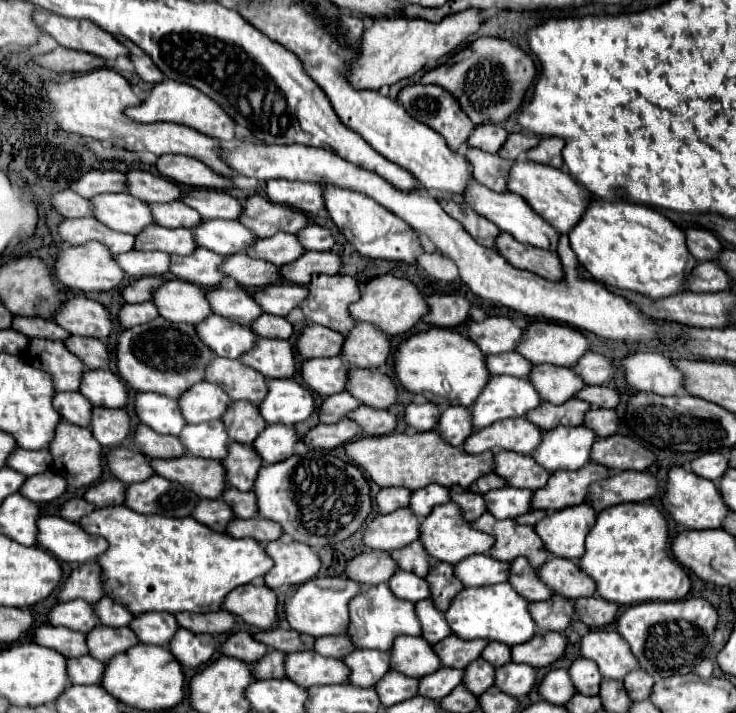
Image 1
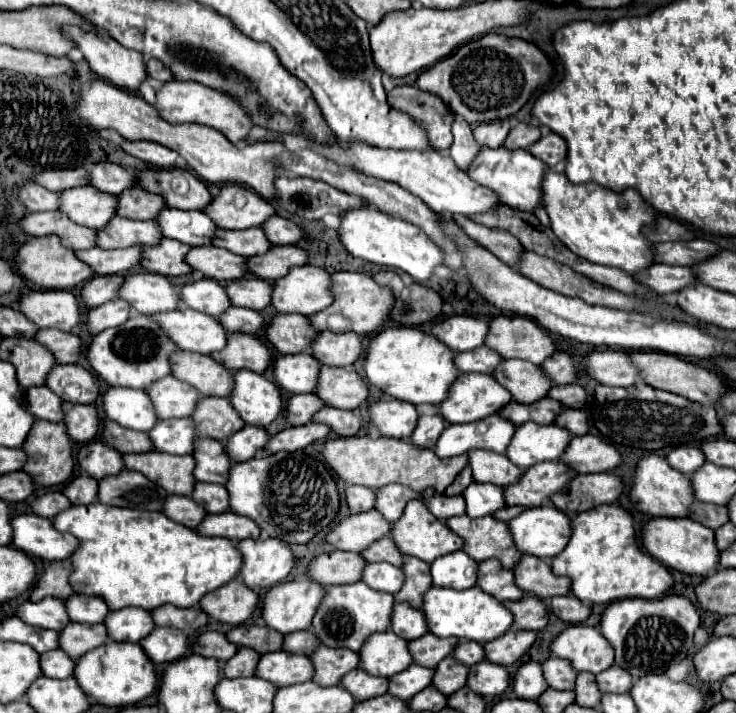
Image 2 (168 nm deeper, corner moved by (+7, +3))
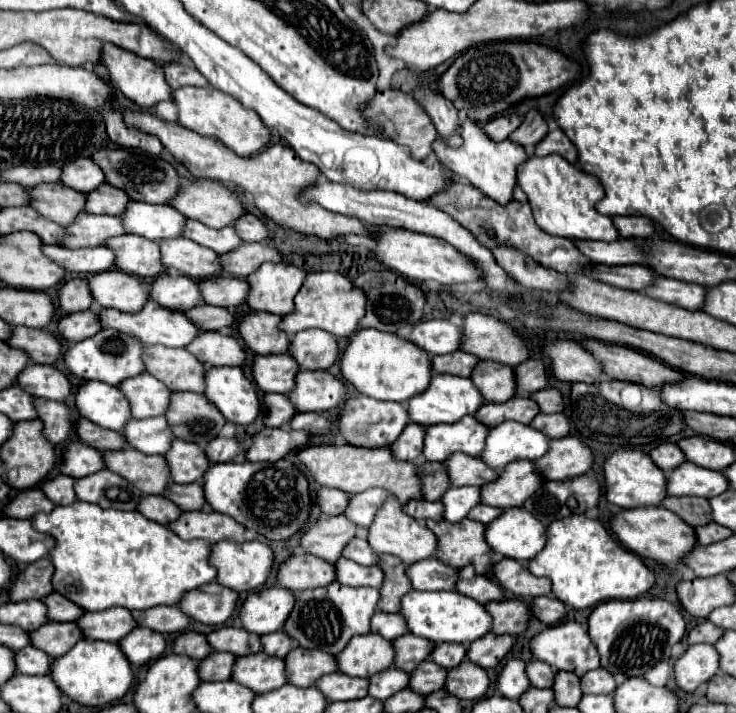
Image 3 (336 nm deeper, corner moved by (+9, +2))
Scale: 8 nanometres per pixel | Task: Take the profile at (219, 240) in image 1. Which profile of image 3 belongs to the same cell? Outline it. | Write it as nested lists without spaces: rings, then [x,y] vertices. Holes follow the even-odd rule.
[[[131,201],[129,207],[125,207],[121,221],[125,223],[127,233],[135,233],[151,241],[181,237],[181,231],[185,229],[185,217],[173,207],[141,201]]]

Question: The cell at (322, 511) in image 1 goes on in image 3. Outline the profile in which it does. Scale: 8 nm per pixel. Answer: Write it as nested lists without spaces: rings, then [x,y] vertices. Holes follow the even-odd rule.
[[[289,461],[275,463],[213,463],[205,471],[203,495],[217,513],[233,517],[245,529],[253,529],[271,541],[283,541],[295,535],[307,521],[313,505],[307,477]]]

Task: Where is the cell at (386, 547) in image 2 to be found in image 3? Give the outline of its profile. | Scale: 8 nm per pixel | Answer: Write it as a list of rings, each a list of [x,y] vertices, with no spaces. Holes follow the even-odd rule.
[[[355,537],[347,543],[347,547],[343,551],[343,557],[351,559],[359,565],[375,565],[377,563],[377,555],[371,551],[367,539],[361,539],[361,537]]]

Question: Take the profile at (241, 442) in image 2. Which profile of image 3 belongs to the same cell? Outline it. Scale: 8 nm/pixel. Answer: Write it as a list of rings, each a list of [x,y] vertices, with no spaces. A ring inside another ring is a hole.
[[[217,437],[213,439],[207,447],[205,447],[205,455],[209,455],[211,463],[219,463],[219,461],[231,461],[235,455],[245,453],[245,447],[235,441],[235,439],[225,439],[225,437]]]

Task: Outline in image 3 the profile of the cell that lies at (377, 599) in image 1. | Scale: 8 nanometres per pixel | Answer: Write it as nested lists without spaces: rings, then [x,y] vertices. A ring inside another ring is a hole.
[[[337,581],[313,591],[301,591],[297,593],[293,611],[289,613],[283,631],[303,649],[321,649],[329,651],[331,655],[337,655],[345,649],[351,637],[369,633],[369,621],[371,615],[377,611],[377,601],[379,589],[373,587],[355,589],[345,587]]]

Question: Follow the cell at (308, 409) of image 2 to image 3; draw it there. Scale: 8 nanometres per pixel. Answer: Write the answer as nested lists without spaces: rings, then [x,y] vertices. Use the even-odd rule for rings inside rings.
[[[265,393],[265,397],[263,397],[265,427],[285,427],[293,415],[295,415],[295,407],[289,403],[287,395]]]

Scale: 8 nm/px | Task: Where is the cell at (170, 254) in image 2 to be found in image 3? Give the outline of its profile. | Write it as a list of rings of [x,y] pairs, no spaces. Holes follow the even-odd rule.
[[[119,235],[117,239],[109,239],[103,243],[117,255],[117,269],[141,277],[155,279],[163,273],[163,265],[159,261],[159,247],[155,241],[137,235]]]

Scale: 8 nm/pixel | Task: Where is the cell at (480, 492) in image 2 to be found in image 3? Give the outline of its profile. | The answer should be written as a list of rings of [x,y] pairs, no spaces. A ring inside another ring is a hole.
[[[449,487],[439,501],[443,503],[443,519],[457,523],[479,505],[479,487]]]

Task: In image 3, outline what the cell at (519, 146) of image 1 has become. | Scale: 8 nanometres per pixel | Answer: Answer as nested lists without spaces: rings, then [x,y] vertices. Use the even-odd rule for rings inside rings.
[[[537,109],[529,111],[525,115],[523,123],[513,131],[513,135],[509,139],[519,143],[519,145],[523,145],[525,149],[533,149],[547,135],[547,131],[549,131],[547,129],[547,121],[543,121],[543,119],[545,117]]]

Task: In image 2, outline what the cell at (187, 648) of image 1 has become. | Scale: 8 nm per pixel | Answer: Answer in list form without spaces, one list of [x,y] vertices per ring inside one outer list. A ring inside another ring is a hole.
[[[155,628],[155,632],[151,632],[151,636],[143,638],[139,644],[155,664],[175,662],[183,658],[191,646],[189,636],[175,628]]]

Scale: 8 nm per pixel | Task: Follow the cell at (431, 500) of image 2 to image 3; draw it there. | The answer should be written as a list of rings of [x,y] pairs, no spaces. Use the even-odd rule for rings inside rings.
[[[423,499],[411,501],[409,505],[405,505],[405,511],[407,511],[413,519],[417,519],[417,521],[425,521],[425,519],[435,519],[435,521],[437,521],[437,519],[441,519],[441,515],[443,515],[439,501],[429,503],[429,501],[423,501]]]

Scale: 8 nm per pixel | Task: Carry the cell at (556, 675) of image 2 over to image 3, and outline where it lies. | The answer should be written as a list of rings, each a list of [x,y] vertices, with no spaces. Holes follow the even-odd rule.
[[[529,661],[527,663],[527,677],[529,677],[529,683],[531,687],[539,687],[539,689],[545,689],[545,687],[553,687],[553,679],[555,679],[555,671],[543,663],[543,661]]]

